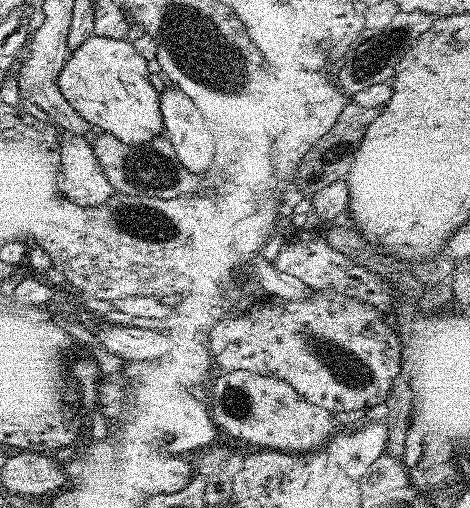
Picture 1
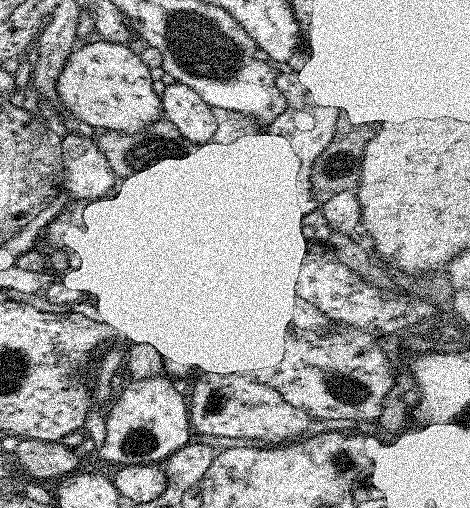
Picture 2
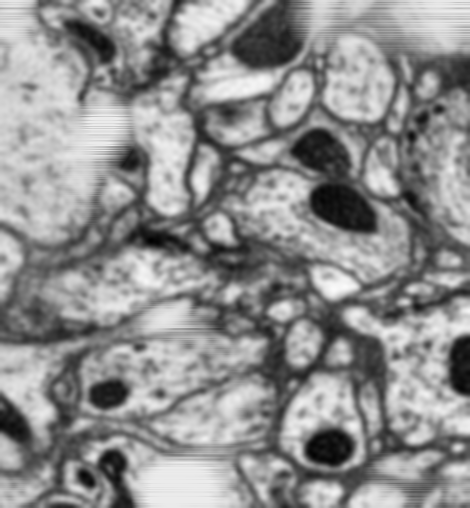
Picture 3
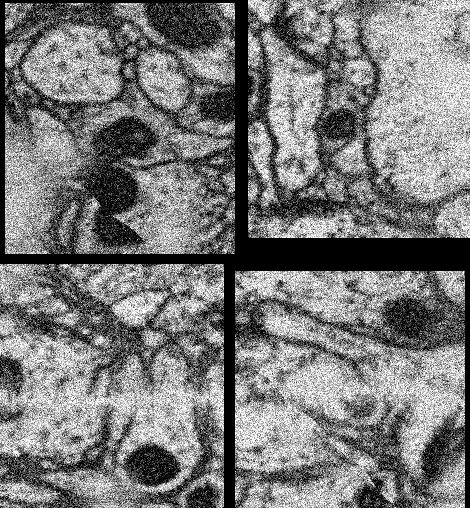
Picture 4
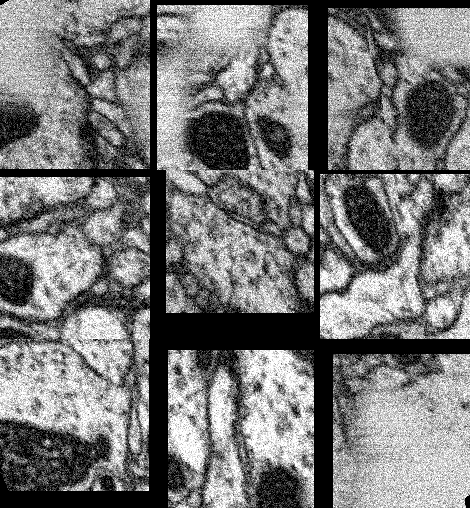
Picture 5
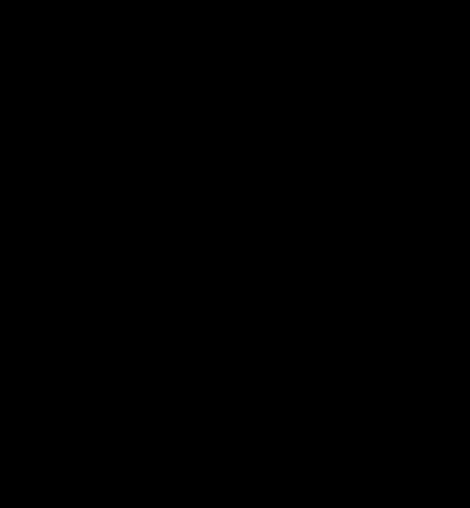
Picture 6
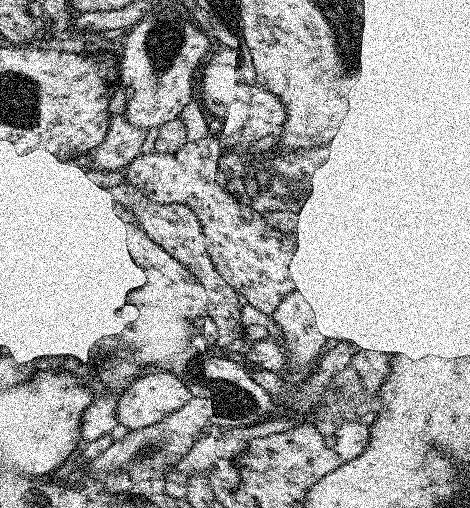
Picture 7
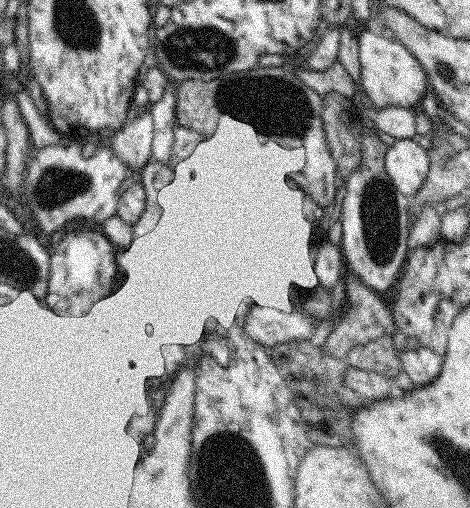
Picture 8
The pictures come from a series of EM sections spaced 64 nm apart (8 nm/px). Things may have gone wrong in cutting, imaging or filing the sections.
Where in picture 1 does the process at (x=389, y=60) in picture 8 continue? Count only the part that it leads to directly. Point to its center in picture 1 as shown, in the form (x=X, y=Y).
(x=109, y=84)

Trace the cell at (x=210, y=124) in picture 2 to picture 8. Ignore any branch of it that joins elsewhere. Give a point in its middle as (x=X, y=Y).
(x=404, y=165)

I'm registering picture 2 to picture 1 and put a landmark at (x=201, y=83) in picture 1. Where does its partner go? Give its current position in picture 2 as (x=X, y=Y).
(x=206, y=81)

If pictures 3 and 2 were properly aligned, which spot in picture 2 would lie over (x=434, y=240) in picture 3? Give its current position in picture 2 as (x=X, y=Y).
(x=42, y=234)

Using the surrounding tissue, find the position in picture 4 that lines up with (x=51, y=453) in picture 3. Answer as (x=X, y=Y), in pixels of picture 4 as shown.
(x=412, y=467)

